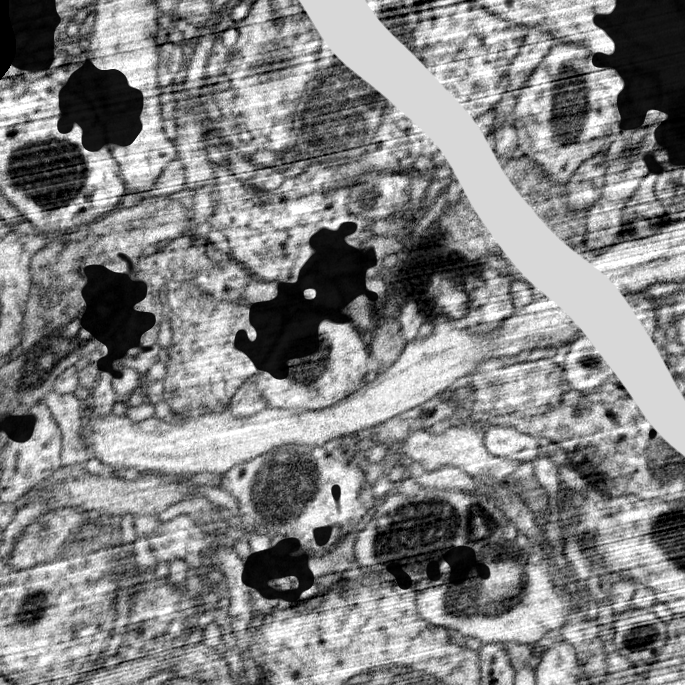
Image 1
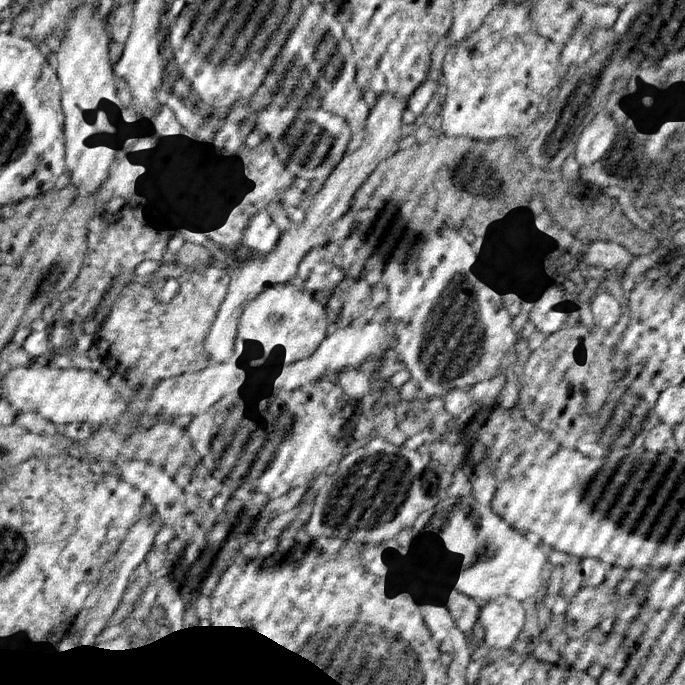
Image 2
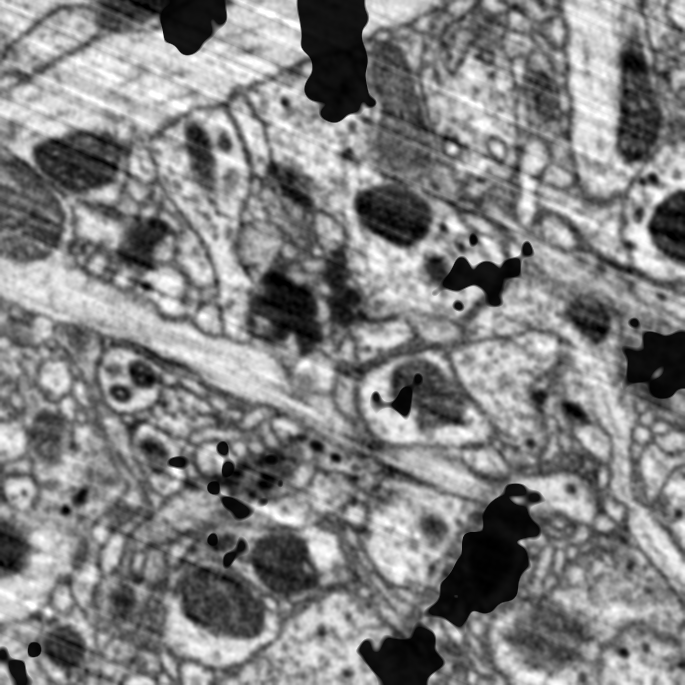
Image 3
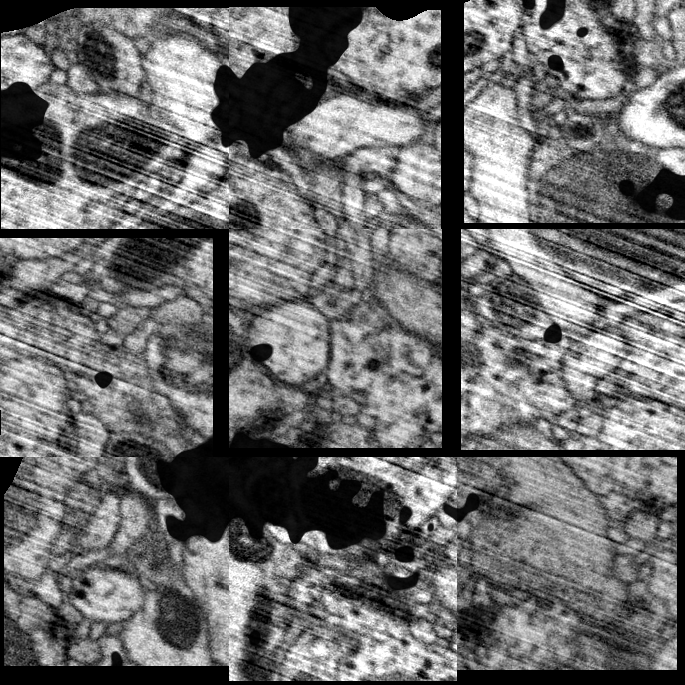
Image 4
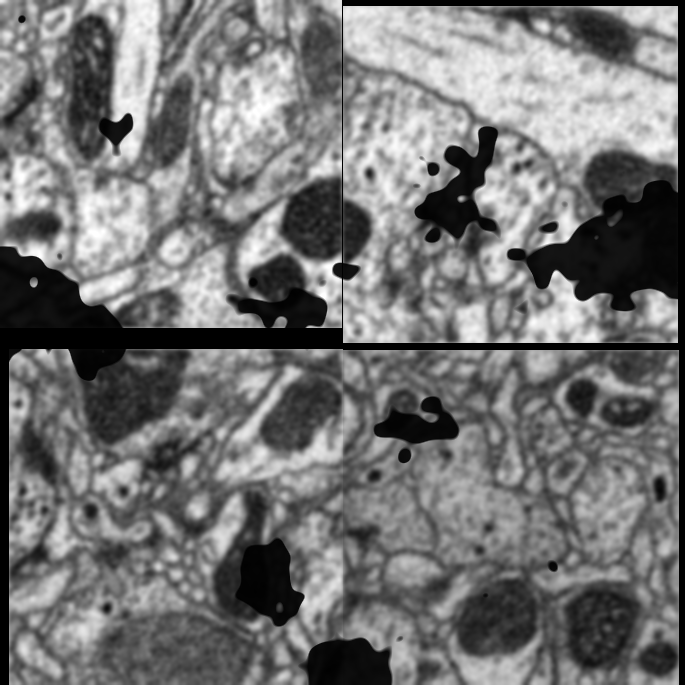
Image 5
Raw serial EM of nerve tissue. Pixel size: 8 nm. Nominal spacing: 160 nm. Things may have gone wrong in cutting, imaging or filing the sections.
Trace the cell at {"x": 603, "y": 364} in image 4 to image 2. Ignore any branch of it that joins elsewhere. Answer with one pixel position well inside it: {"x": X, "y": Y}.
{"x": 248, "y": 278}

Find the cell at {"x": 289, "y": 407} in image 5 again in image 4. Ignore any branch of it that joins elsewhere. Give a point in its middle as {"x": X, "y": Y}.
{"x": 292, "y": 339}

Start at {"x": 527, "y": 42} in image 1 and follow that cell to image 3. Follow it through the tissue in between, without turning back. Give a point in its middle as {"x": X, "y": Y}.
{"x": 252, "y": 131}

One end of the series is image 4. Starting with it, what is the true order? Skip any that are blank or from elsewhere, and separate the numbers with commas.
4, 2, 1, 3, 5

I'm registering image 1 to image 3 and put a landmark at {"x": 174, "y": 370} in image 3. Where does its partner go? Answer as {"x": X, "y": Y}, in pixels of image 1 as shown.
{"x": 549, "y": 351}

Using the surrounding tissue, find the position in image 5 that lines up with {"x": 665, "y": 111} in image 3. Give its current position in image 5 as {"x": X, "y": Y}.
{"x": 52, "y": 115}

